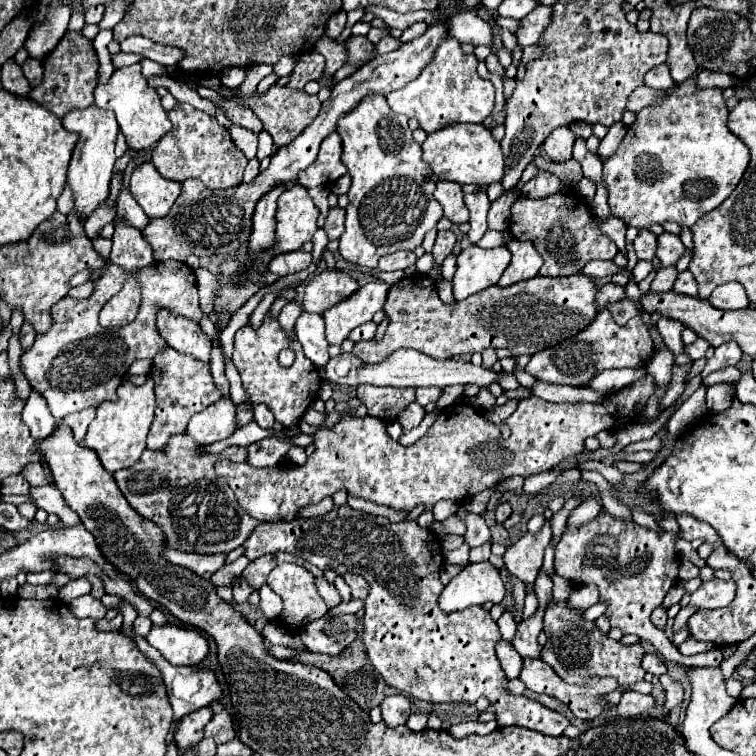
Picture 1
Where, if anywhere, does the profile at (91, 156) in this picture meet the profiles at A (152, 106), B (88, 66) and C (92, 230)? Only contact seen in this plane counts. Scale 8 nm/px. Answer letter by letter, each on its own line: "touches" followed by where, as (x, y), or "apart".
A: touches (113, 113)
B: touches (77, 109)
C: touches (95, 211)

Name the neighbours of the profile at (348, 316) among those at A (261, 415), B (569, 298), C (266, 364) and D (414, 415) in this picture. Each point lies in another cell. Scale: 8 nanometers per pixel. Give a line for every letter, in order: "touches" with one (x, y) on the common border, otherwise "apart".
A: apart
B: touches (386, 298)
C: apart
D: apart

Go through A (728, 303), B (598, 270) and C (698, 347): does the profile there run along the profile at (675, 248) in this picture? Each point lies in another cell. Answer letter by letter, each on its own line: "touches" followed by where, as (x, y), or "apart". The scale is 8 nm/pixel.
A: apart
B: apart
C: apart

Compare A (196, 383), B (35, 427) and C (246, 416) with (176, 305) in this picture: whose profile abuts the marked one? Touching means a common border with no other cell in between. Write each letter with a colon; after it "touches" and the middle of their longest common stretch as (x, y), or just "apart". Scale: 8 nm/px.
A: touches (159, 352)
B: touches (46, 404)
C: apart

